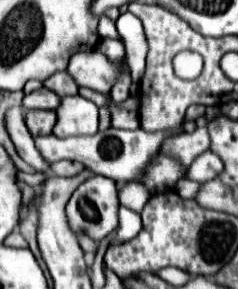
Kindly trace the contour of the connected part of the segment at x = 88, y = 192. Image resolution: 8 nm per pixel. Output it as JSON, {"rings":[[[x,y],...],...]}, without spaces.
{"rings":[[[92,175],[70,197],[66,215],[74,233],[84,231],[94,241],[118,227],[118,191],[108,177]]]}

